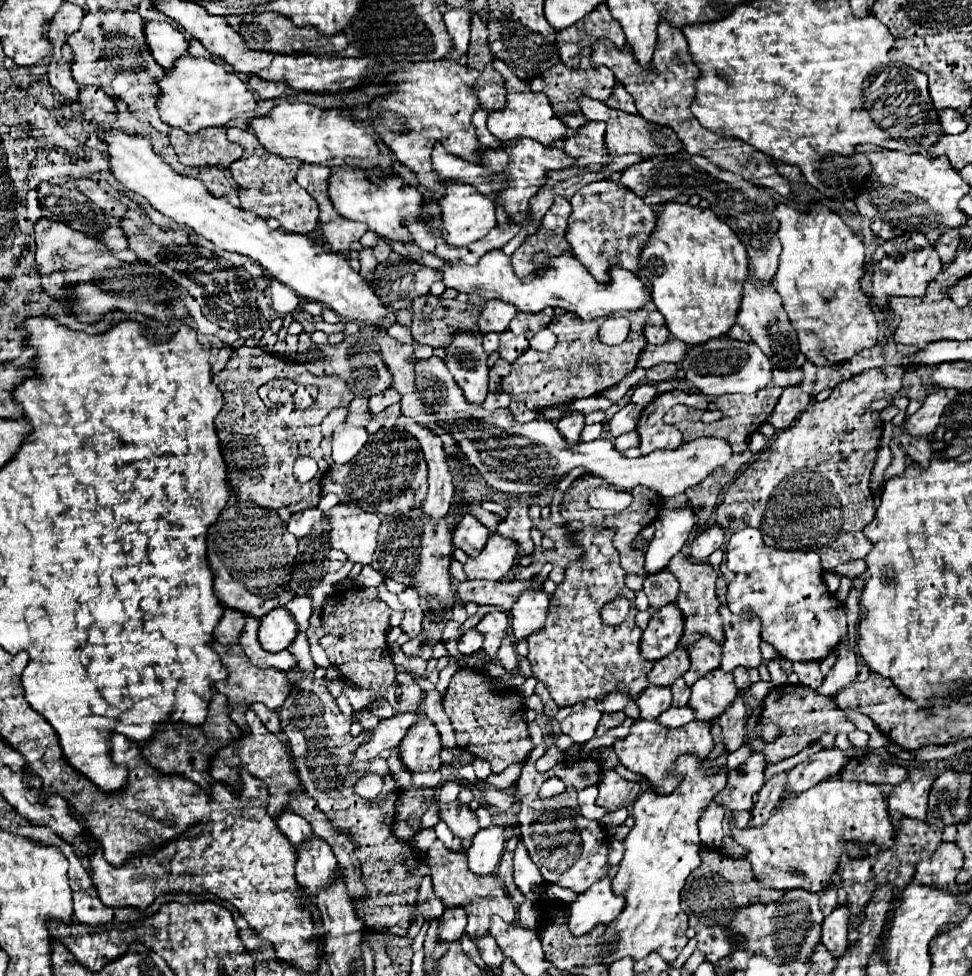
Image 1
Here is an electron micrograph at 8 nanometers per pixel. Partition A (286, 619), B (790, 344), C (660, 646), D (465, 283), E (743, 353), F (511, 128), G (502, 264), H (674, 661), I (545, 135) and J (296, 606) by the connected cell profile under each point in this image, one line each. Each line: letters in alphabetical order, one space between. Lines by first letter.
A
B
C
D G
E
F I
H
J

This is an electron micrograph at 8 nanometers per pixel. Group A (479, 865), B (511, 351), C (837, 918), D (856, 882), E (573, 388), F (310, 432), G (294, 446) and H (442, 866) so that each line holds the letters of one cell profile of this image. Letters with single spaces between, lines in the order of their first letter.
A
B
C
D
E
F G
H

